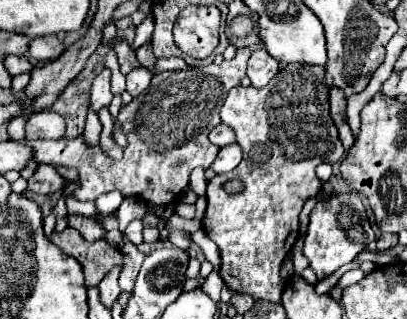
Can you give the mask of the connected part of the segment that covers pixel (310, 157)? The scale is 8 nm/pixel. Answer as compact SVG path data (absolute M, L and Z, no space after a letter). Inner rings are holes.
M291 63L291 65L283 67L283 69L279 71L279 75L275 75L275 79L273 79L267 87L263 87L263 89L257 89L257 87L253 87L253 85L249 85L249 87L243 87L243 85L233 87L233 89L229 91L225 103L221 105L221 113L219 113L219 115L221 115L221 123L233 129L233 133L235 133L235 137L237 137L237 143L239 143L241 149L243 149L243 159L241 159L239 167L235 167L235 171L229 171L229 173L225 173L225 175L217 175L217 177L213 177L213 179L207 183L207 211L205 211L205 217L203 217L203 231L205 231L205 233L219 245L219 249L221 249L221 269L219 269L219 273L221 273L225 285L227 285L229 289L233 289L233 291L249 293L253 299L265 299L265 301L281 303L281 291L283 291L283 287L285 287L283 279L279 277L281 263L285 261L285 257L289 255L291 247L293 247L295 241L297 241L297 235L299 235L299 213L301 213L301 209L303 209L303 203L305 203L309 197L317 197L317 193L319 193L319 189L321 189L321 181L319 181L317 175L315 175L315 167L317 167L319 163L337 163L337 161L343 157L343 153L345 153L345 149L343 149L343 145L341 145L341 141L339 141L339 137L337 137L337 129L335 129L335 125L333 125L333 119L331 119L331 115L329 115L329 101L327 101L327 97L329 97L329 87L327 87L327 81L325 81L325 69L309 67L309 65L301 65L301 63ZM233 179L239 179L239 181L243 183L243 189L241 189L239 193L229 193L229 191L225 189L225 183L227 183L227 181L233 181Z

